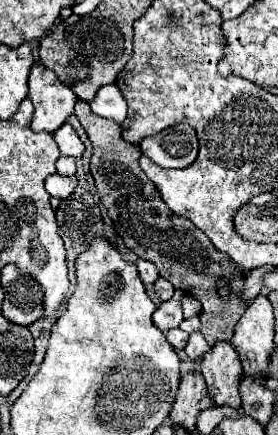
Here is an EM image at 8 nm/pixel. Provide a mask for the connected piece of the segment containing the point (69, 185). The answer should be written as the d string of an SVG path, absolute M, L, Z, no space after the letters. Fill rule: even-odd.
M53 174L45 180L45 190L61 200L67 200L77 188L77 176L61 176L61 174Z

